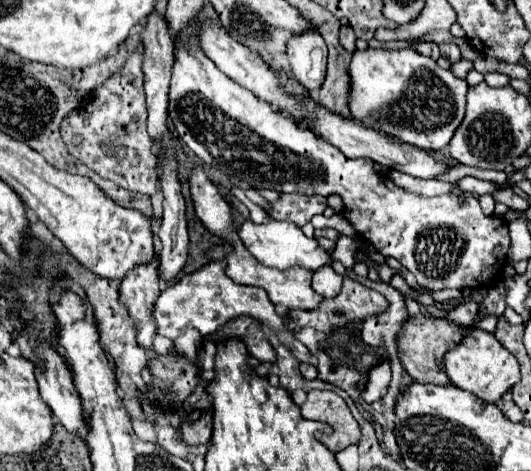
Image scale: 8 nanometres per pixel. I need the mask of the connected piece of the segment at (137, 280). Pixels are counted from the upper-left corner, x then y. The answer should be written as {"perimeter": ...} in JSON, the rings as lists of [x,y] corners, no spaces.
{"perimeter":[[[152,260],[152,264],[140,264],[138,268],[132,268],[120,286],[120,300],[128,306],[130,316],[136,320],[138,344],[144,348],[150,348],[152,338],[156,336],[152,306],[158,294],[160,278],[156,272],[156,260]]]}

